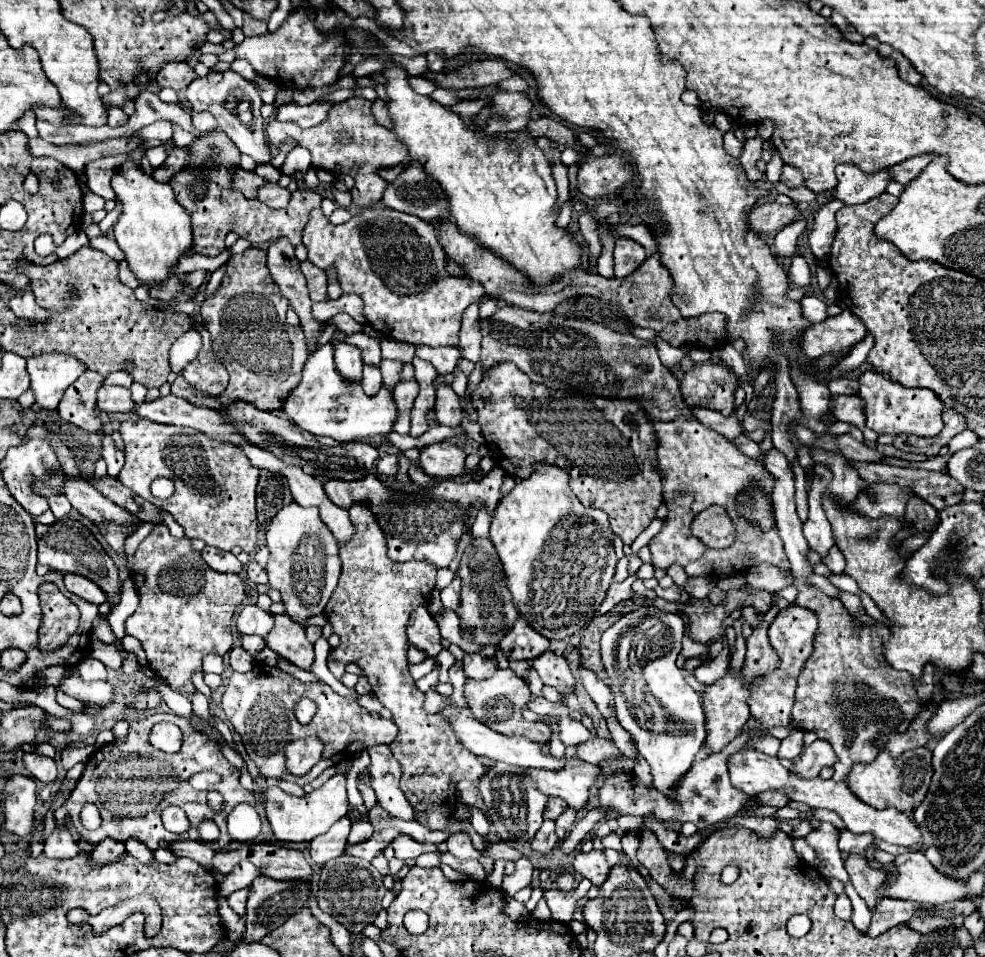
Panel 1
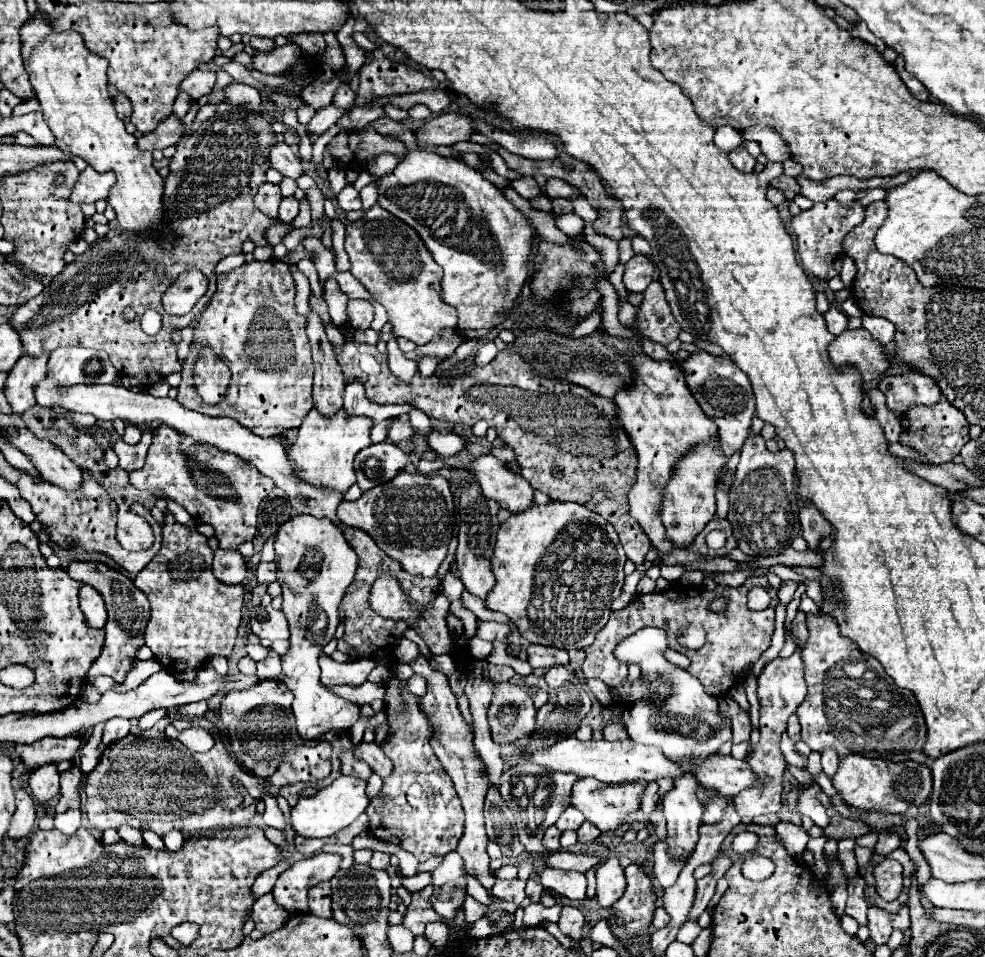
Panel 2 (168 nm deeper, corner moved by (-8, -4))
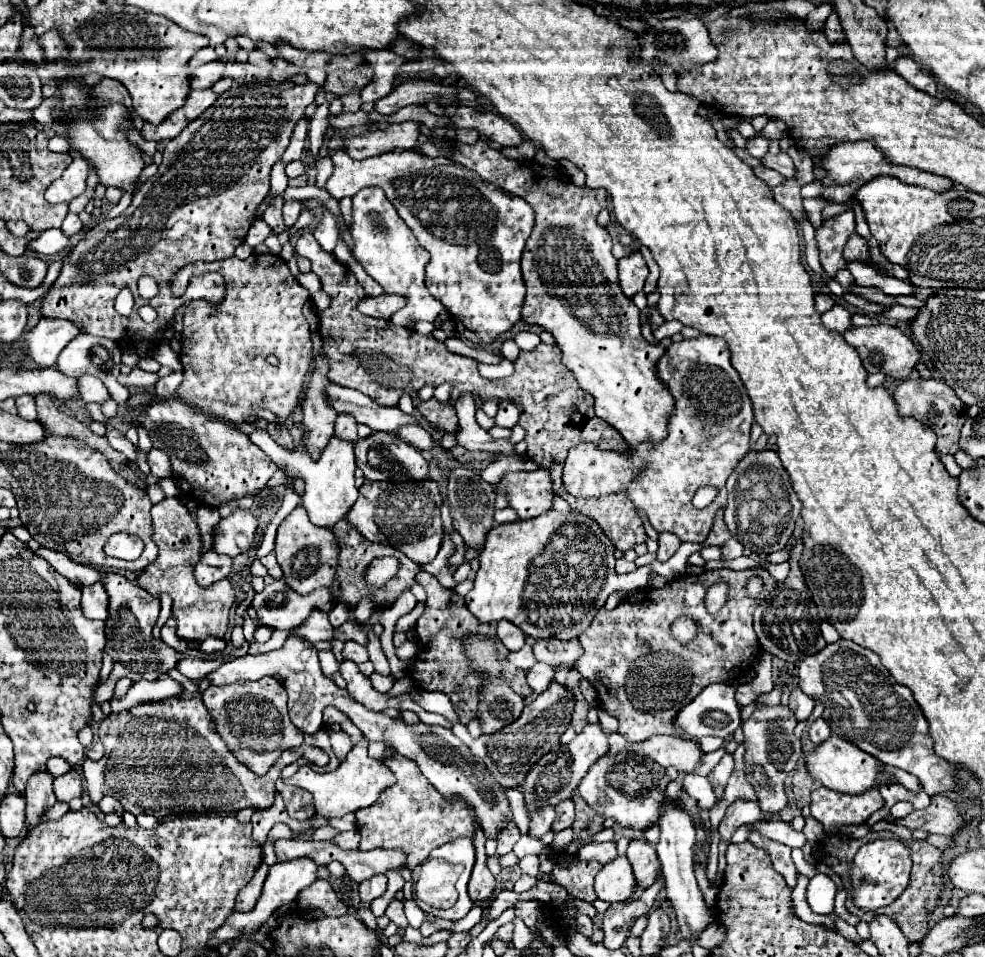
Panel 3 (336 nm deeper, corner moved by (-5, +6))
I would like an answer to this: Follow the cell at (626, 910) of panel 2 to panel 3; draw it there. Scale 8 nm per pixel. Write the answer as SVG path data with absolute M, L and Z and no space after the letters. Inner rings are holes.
M634 839L628 845L626 857L632 865L638 889L648 889L656 881L656 873L660 869L658 855L654 855L654 847L648 841Z

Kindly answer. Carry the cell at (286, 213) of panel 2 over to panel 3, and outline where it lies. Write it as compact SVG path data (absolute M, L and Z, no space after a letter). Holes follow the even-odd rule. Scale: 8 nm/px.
M284 201L282 215L284 215L284 223L286 223L286 227L292 227L292 225L296 223L296 219L298 219L300 211L302 211L300 201Z

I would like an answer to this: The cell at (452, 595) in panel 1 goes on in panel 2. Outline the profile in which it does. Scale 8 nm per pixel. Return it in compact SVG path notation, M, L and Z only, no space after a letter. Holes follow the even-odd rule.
M485 621L477 623L477 637L491 641L491 643L501 641L501 643L509 645L509 641L507 641L509 633L511 633L511 627L505 623L485 623Z

